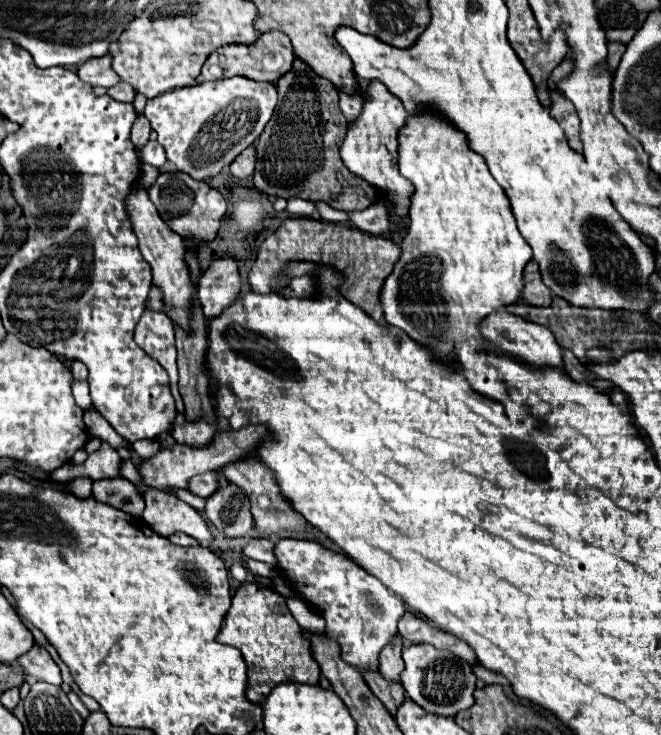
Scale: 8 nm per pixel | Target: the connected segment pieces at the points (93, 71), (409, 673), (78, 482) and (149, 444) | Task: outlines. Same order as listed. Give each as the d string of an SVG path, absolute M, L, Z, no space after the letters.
M101 56L95 60L87 60L85 64L79 66L77 70L79 78L91 86L103 86L103 88L111 88L115 84L119 84L119 76L115 74L115 70L111 68L111 56Z
M407 644L403 648L403 660L405 660L405 672L401 674L403 688L407 696L427 712L455 716L459 710L465 710L475 702L473 690L477 678L473 676L469 662L457 658L451 652L437 650L429 644Z
M75 478L75 480L71 480L69 490L79 498L87 498L87 496L91 496L91 484L93 484L93 480L89 480L89 478Z
M142 439L134 442L132 448L141 459L149 458L158 452L152 451L154 449L154 443L149 439Z

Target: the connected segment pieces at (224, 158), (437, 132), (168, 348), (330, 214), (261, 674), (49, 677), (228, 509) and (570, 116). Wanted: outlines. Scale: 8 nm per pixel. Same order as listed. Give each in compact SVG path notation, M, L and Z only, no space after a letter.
M235 76L221 82L205 82L165 92L147 100L143 114L159 134L157 142L165 148L167 160L175 164L179 172L185 172L195 180L205 180L219 174L239 152L259 140L275 104L275 84Z
M415 108L415 112L399 130L397 140L401 176L405 176L415 186L415 192L411 196L409 208L409 230L401 242L403 254L381 290L385 320L391 326L405 330L413 340L435 348L435 352L439 352L441 358L449 362L455 358L455 354L449 350L451 342L459 340L463 344L469 344L477 354L477 360L467 362L465 368L465 376L471 382L473 390L481 392L487 398L507 402L507 406L515 406L515 414L525 420L525 408L513 404L509 394L505 394L501 374L479 358L479 350L485 350L487 346L477 330L477 324L487 314L501 310L507 304L519 302L519 294L523 288L521 274L531 258L531 248L517 230L515 216L503 188L495 182L491 172L487 172L487 162L477 152L471 152L467 136L463 136L463 132L459 132L443 114L435 112L433 108Z
M145 310L135 328L135 342L167 370L177 412L183 414L185 406L179 396L179 384L177 384L179 378L177 378L177 364L175 364L177 350L175 350L175 340L173 340L173 324L169 316L165 312Z
M317 201L315 202L315 206L320 218L323 220L333 223L348 221L348 214L346 212L333 209L325 202Z
M243 582L235 590L217 640L241 650L247 662L247 698L259 706L265 702L273 686L281 682L301 682L309 686L319 684L321 668L313 658L309 636L299 628L299 624L295 624L285 598L271 588L257 582Z
M35 644L25 656L19 656L17 662L27 672L29 680L43 680L55 686L61 686L63 682L59 666L53 662L51 654L39 644Z
M229 484L227 488L207 498L205 518L229 538L245 536L253 528L249 498L235 484Z
M549 90L551 94L551 116L559 122L559 126L565 132L565 138L569 142L569 146L575 152L581 152L581 140L579 140L579 116L575 112L575 106L561 96L555 90Z

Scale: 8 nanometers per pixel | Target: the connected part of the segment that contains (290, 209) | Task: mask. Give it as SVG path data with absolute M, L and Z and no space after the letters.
M292 197L287 200L286 211L293 216L313 216L315 206L311 202L307 202L307 200Z

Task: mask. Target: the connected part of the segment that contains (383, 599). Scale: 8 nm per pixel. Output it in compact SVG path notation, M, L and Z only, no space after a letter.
M281 538L277 540L273 554L279 572L285 574L283 578L291 584L293 592L325 618L325 634L339 644L341 658L361 674L379 670L379 652L399 636L397 622L405 614L399 596L389 592L351 558L333 552L315 540Z

